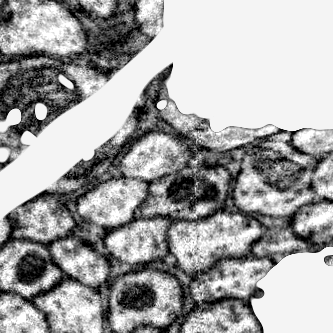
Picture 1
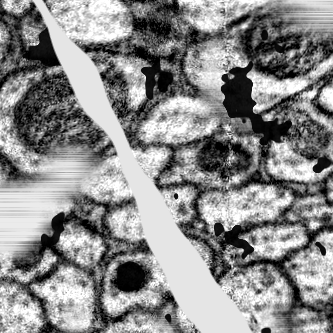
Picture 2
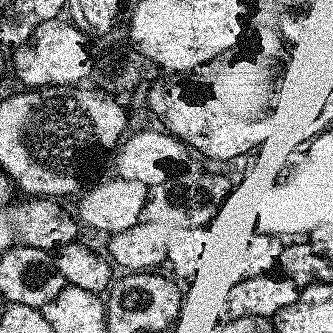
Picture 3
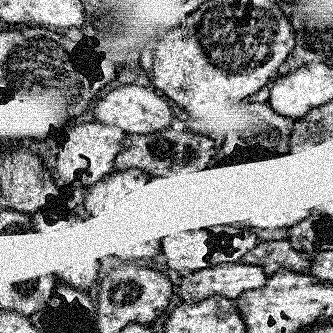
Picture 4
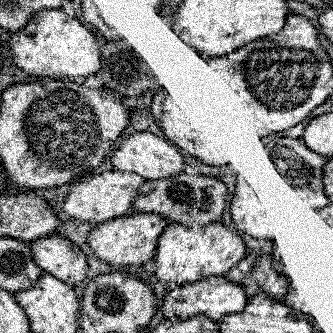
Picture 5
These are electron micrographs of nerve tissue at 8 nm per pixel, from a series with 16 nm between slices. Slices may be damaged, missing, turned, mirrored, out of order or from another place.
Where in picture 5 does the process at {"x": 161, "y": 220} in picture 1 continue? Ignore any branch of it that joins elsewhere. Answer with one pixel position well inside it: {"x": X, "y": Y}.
{"x": 132, "y": 238}

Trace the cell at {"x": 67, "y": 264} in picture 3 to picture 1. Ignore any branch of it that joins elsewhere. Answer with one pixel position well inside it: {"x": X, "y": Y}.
{"x": 77, "y": 260}

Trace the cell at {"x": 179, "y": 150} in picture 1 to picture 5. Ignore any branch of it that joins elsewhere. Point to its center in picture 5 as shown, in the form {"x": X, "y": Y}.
{"x": 148, "y": 155}

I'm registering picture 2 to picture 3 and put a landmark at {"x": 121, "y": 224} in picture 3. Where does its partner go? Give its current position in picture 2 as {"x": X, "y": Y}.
{"x": 120, "y": 195}

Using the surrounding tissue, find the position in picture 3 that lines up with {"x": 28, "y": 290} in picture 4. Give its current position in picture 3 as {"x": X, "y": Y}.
{"x": 36, "y": 286}

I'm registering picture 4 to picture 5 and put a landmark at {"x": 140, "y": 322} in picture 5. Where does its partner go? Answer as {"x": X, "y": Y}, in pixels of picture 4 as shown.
{"x": 158, "y": 305}

